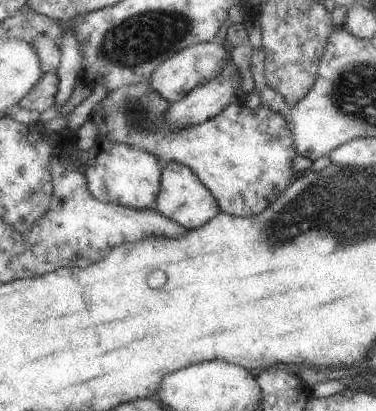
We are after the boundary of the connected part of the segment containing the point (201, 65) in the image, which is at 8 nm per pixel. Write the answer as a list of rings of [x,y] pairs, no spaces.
[[[210,40],[185,47],[176,52],[170,59],[162,62],[150,76],[150,87],[157,91],[168,103],[174,103],[188,95],[195,87],[213,80],[226,65],[229,52],[223,43]]]

